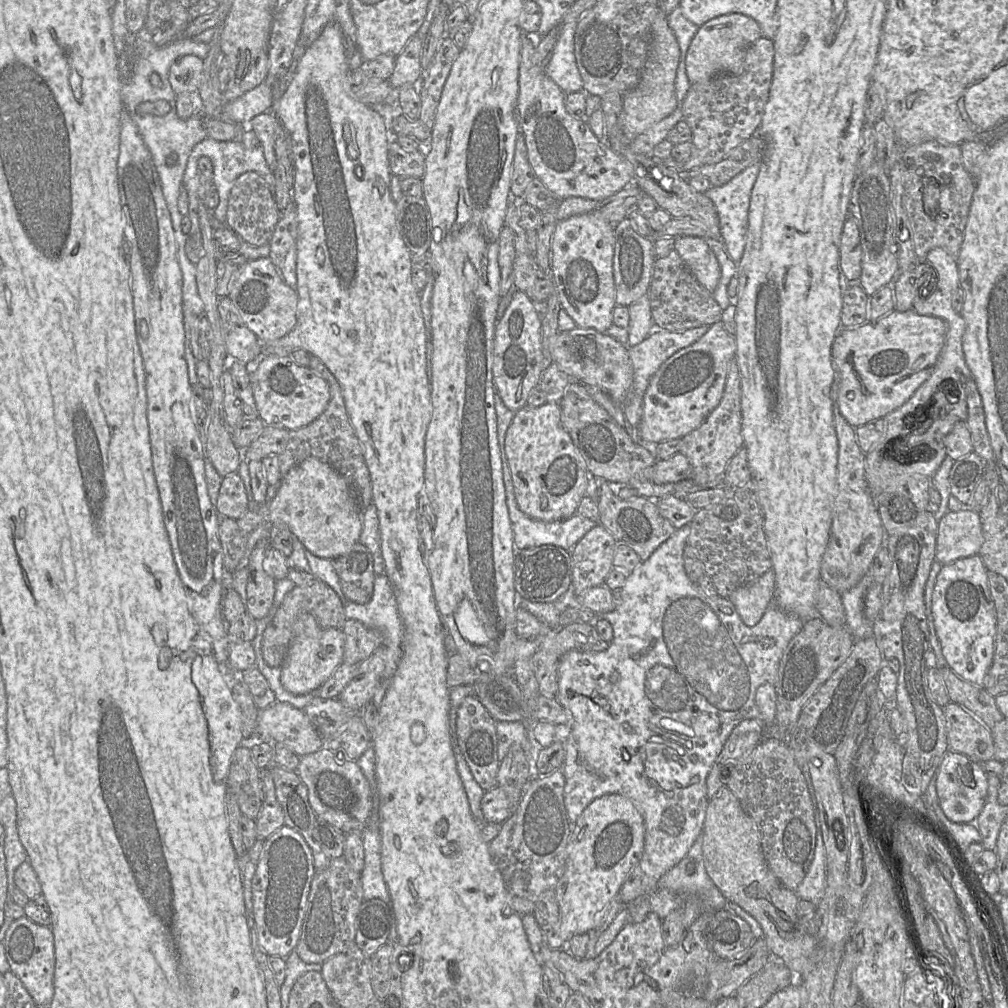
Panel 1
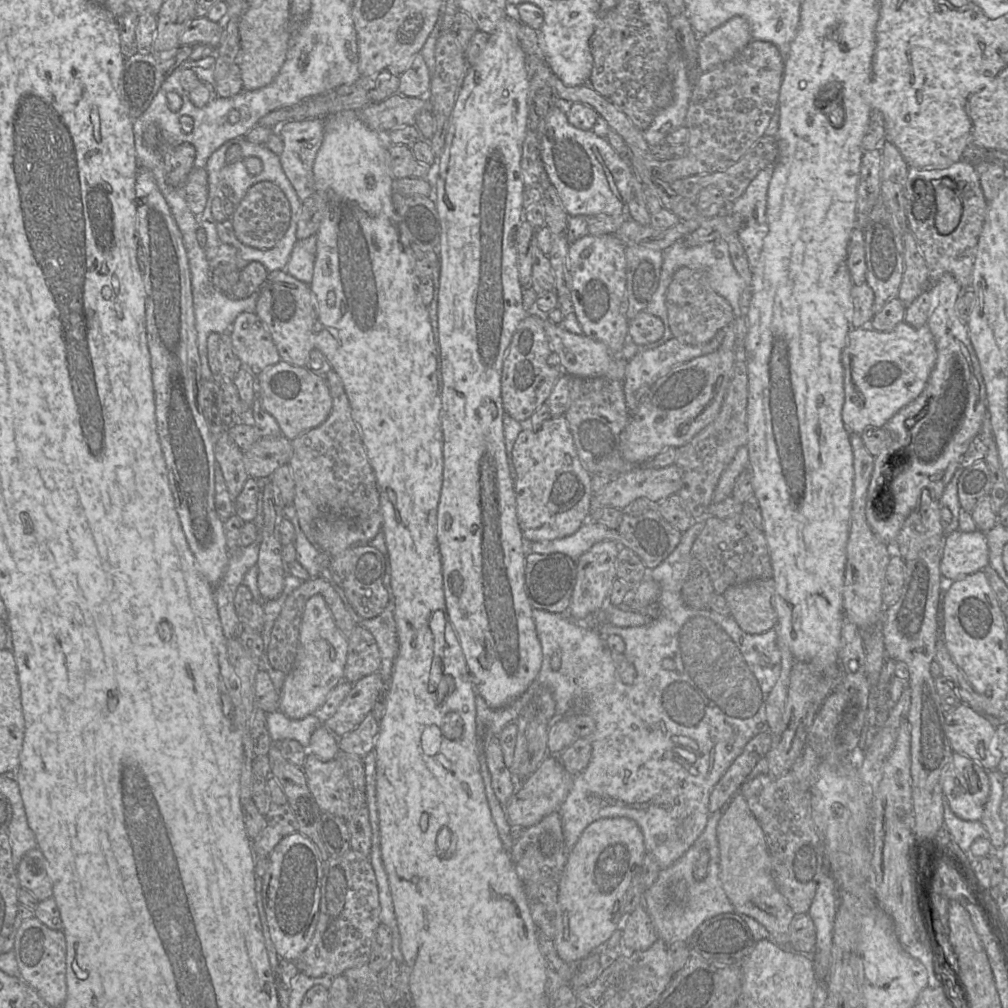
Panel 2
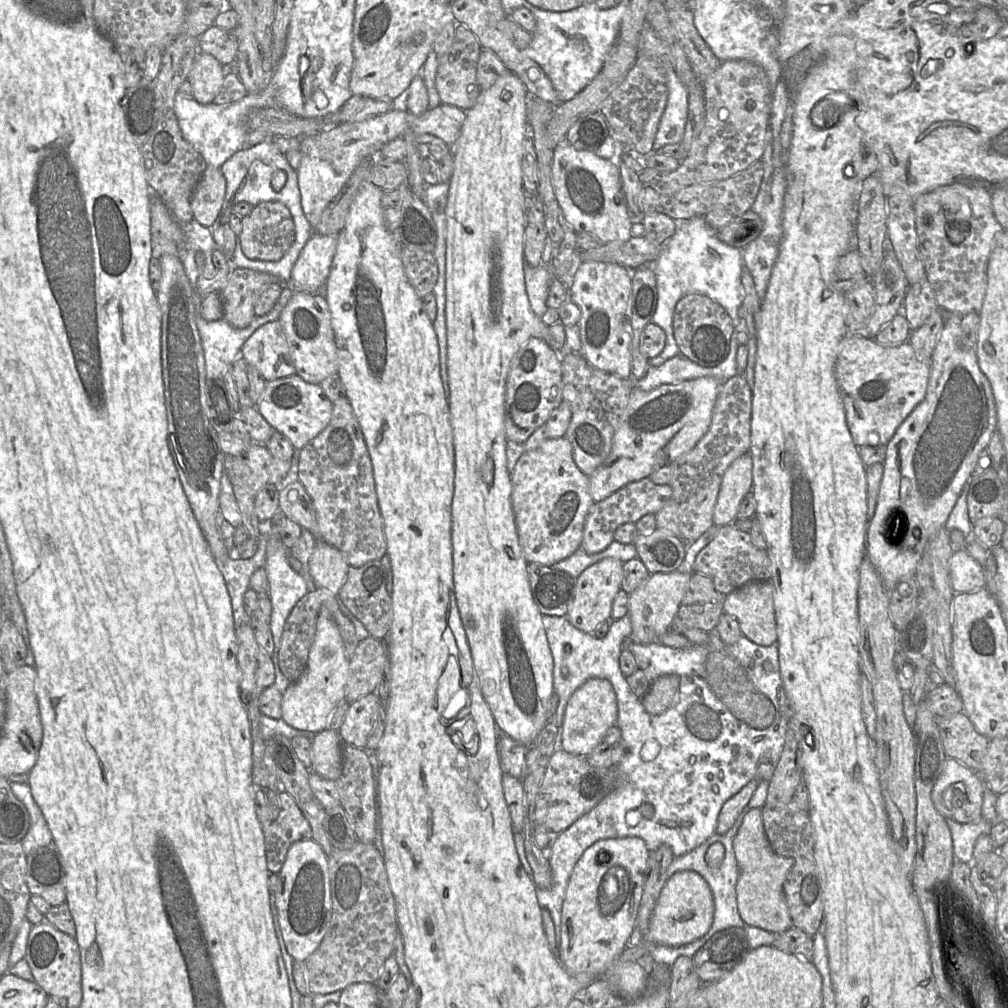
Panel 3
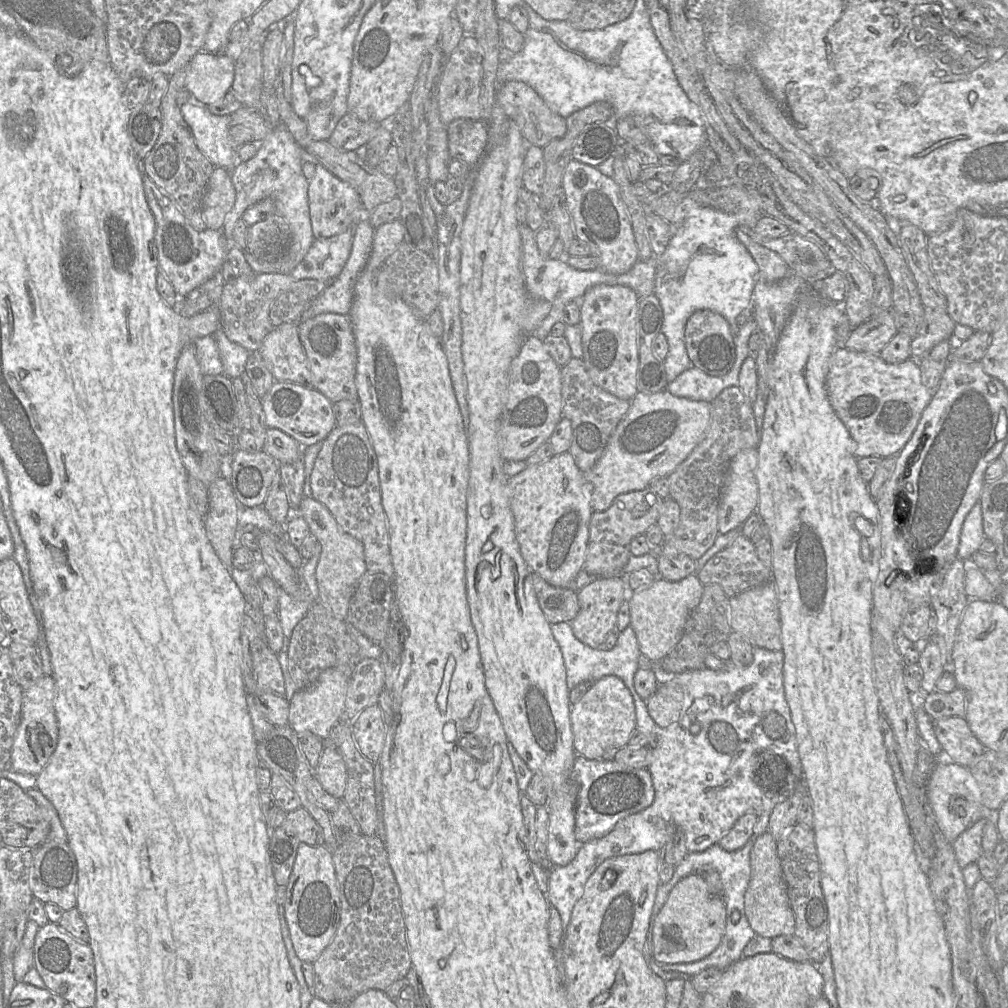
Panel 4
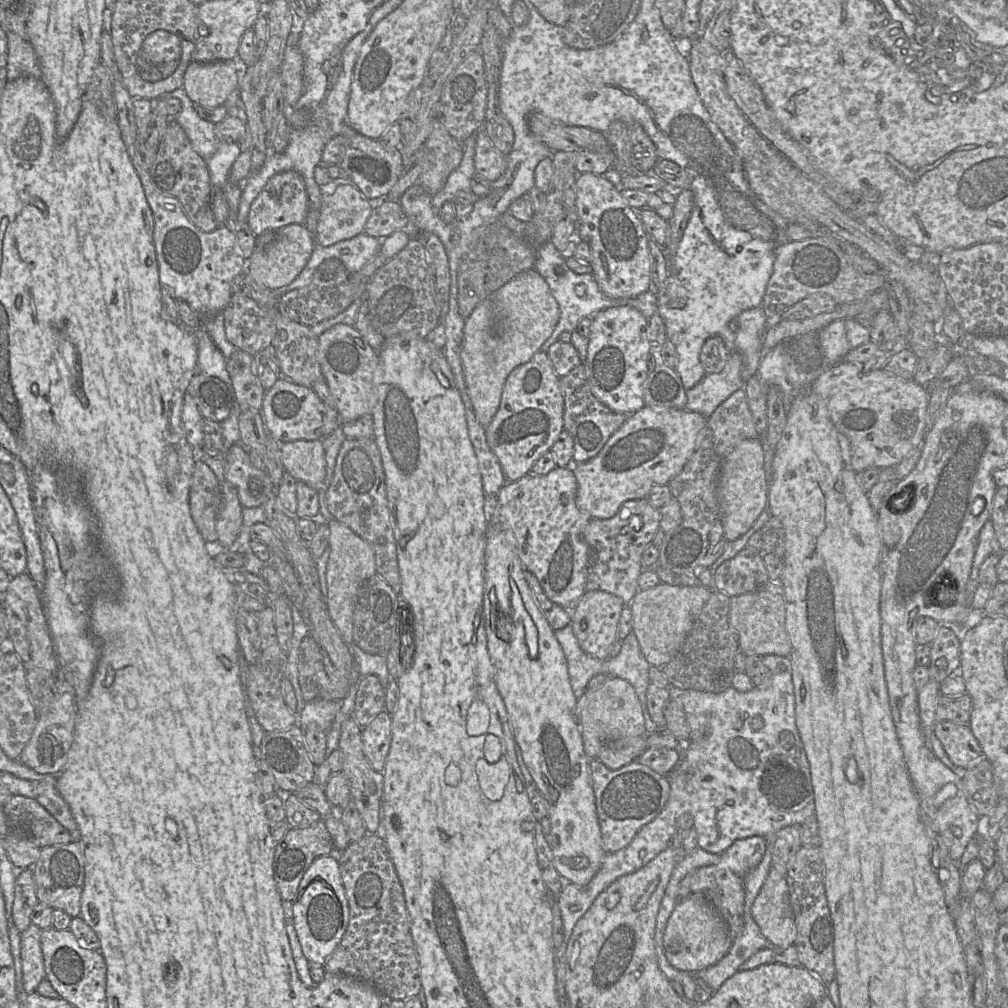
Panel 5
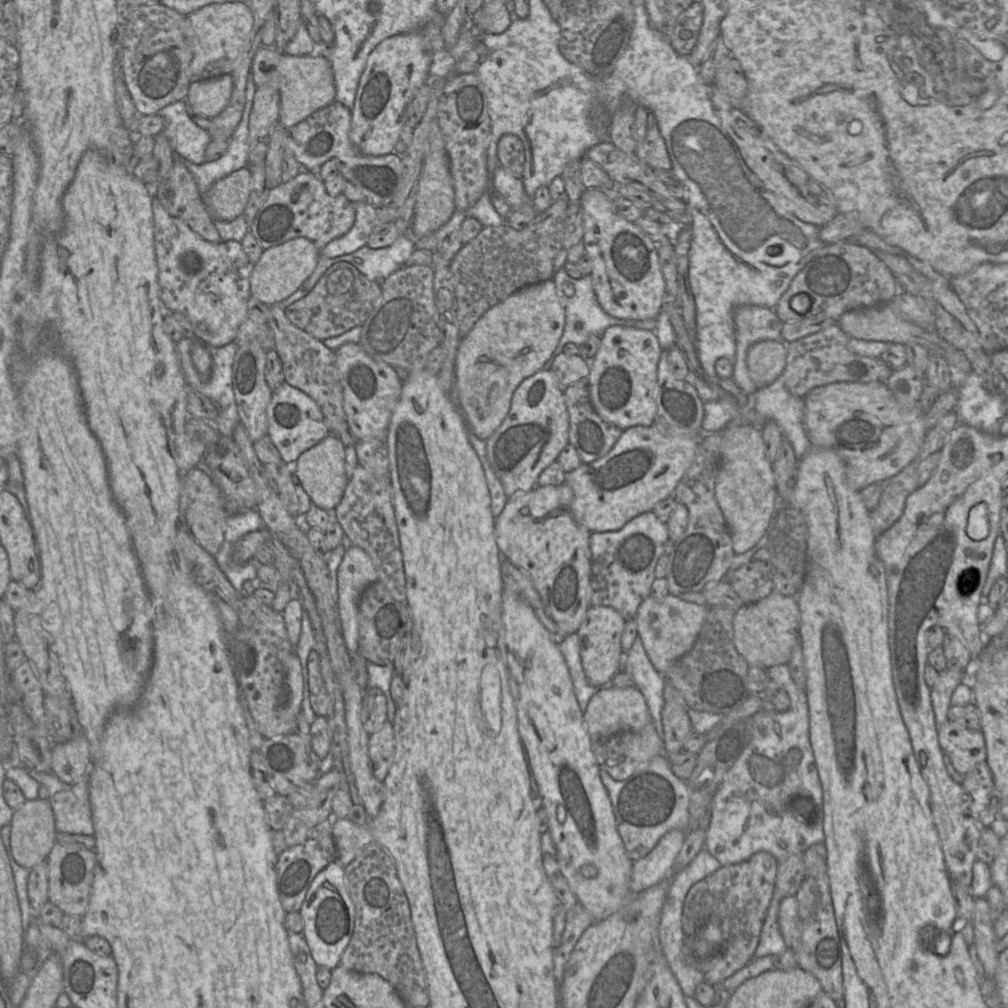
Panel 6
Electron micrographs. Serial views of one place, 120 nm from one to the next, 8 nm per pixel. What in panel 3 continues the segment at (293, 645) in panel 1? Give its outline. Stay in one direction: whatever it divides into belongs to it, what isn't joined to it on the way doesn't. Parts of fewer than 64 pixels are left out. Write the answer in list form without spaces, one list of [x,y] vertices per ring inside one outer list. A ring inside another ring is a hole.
[[[322,607],[317,618],[317,629],[306,669],[299,680],[285,690],[282,698],[282,718],[292,727],[311,733],[319,733],[328,728],[328,717],[342,701],[346,700],[346,686],[349,676],[350,657],[346,654],[346,648],[338,625],[330,611]]]

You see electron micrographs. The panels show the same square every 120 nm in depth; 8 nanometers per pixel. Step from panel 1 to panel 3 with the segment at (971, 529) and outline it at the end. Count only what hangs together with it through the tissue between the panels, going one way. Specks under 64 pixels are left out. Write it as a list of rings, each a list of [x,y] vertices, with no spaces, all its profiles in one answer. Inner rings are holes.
[[[953,552],[949,560],[949,577],[955,593],[966,593],[986,587],[984,568],[967,552]]]

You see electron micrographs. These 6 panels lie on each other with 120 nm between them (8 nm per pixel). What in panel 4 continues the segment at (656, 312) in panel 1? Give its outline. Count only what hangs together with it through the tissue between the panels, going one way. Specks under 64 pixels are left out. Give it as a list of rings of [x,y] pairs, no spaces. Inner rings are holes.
[[[697,310],[688,318],[684,332],[685,346],[693,366],[712,376],[725,375],[735,359],[734,334],[727,320],[711,310]]]

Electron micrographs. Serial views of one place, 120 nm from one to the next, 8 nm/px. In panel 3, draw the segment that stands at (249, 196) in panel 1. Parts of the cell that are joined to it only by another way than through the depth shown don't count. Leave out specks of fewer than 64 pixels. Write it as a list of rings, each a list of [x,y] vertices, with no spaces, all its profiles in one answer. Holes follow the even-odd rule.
[[[261,202],[254,206],[249,215],[242,218],[242,231],[237,238],[248,258],[277,261],[288,252],[295,239],[295,225],[291,213],[281,202]]]

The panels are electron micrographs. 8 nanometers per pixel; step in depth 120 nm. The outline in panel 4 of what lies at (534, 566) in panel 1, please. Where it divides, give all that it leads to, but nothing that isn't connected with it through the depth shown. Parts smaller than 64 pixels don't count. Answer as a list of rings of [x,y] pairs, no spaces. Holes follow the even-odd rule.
[[[531,572],[532,584],[541,610],[550,624],[571,622],[579,611],[577,590],[561,588],[544,580],[537,572]]]

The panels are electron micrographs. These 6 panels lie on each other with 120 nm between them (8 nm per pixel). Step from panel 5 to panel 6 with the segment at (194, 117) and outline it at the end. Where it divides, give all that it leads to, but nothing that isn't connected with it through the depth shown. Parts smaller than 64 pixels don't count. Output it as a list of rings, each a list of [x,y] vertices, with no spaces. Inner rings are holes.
[[[187,101],[167,105],[158,114],[165,120],[163,134],[174,154],[194,164],[205,162],[205,151],[211,137],[206,129],[197,125],[187,112]]]

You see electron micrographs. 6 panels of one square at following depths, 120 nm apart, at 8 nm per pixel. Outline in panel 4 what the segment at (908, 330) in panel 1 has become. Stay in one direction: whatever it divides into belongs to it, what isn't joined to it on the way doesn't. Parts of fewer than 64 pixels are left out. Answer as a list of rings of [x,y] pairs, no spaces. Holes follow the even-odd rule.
[[[838,346],[831,357],[826,373],[826,390],[834,412],[854,440],[855,455],[858,459],[867,456],[882,459],[897,457],[914,433],[923,411],[933,396],[923,384],[920,365],[914,359],[888,363],[880,355],[852,351],[846,346]]]

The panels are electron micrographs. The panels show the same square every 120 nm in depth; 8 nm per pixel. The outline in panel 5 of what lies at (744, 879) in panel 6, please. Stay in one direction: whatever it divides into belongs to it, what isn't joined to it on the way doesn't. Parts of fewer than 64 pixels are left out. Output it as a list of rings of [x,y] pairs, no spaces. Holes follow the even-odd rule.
[[[761,836],[735,841],[721,853],[721,860],[717,865],[697,868],[684,877],[678,890],[678,900],[692,893],[704,894],[728,924],[732,941],[739,938],[744,930],[744,878],[762,861],[766,850],[766,840]]]

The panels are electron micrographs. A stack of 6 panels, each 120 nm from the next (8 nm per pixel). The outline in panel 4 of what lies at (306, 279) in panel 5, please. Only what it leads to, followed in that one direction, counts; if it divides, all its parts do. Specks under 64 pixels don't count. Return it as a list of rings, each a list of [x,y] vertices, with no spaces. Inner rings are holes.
[[[348,230],[330,238],[315,239],[290,275],[296,280],[331,282],[342,271],[350,256],[353,236],[354,232]]]

